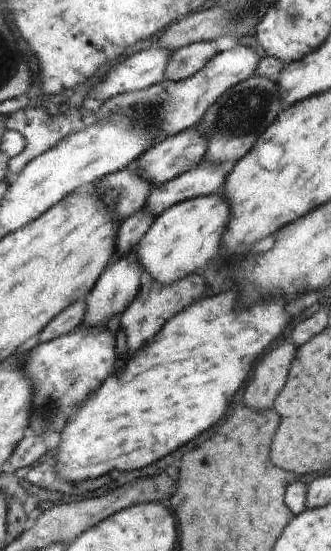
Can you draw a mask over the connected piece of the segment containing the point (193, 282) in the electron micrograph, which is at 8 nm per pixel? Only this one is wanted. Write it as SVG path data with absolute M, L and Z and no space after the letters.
M144 271L136 298L122 312L120 318L120 326L126 331L126 342L128 343L126 356L132 355L144 342L155 336L172 316L200 299L200 294L204 292L204 288L206 288L206 280L200 274L191 273L170 285L164 285L153 280Z

